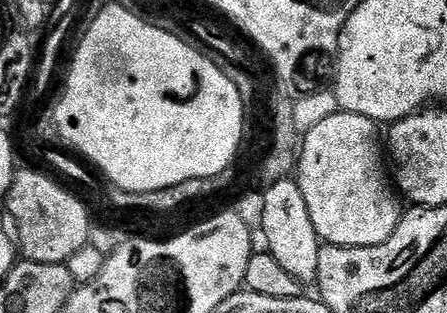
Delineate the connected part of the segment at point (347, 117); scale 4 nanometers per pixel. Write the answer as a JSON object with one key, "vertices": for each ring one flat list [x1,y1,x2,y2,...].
{"vertices":[[340,110,333,114,333,118,325,118,325,122,313,126,313,130,302,137,301,147,297,152,297,183,301,194,305,194,309,218,313,218,313,226,323,244,336,244,346,248,377,246,386,242,393,230,397,230,401,200,389,179,388,169,387,172,383,169,385,152,381,147,381,132,378,130,380,131,376,121,361,114]]}

